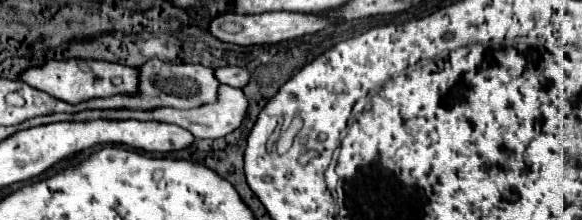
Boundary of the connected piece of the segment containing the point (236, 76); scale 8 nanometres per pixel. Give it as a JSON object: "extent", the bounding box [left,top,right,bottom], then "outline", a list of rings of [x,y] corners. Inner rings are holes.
{"extent":[215,67,251,89],"outline":[[[219,67],[219,69],[215,69],[215,75],[225,85],[239,87],[239,89],[243,89],[251,81],[251,73],[241,67]]]}

